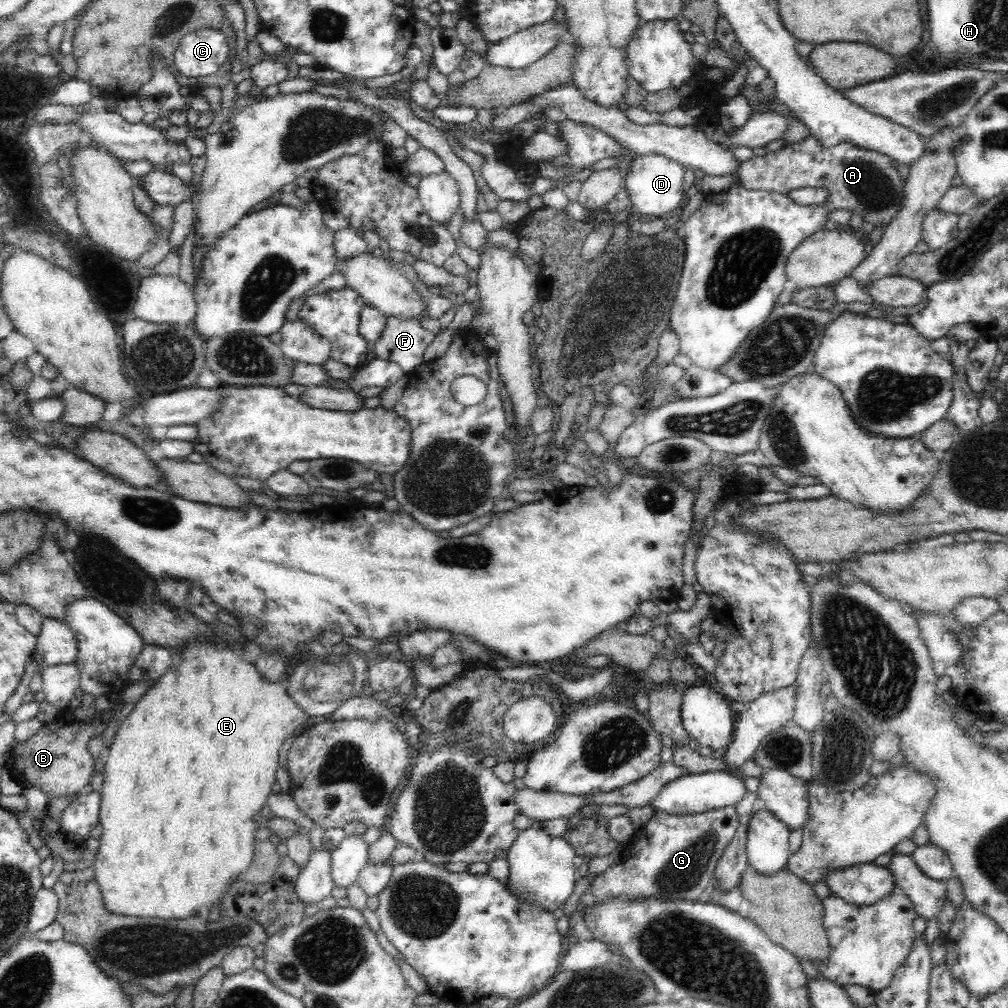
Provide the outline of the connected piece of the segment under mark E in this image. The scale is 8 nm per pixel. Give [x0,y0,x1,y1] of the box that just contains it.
[91,642,308,919]

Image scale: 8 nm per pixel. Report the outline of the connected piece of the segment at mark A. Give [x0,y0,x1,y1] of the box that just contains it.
[737,134,906,233]

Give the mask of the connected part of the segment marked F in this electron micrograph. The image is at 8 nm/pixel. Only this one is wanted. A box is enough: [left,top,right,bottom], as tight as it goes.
[371,317,436,375]

